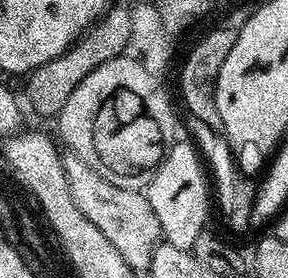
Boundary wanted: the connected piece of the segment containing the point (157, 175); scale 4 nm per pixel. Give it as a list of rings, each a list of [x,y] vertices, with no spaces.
[[[179,139],[177,142],[169,145],[166,156],[162,159],[162,163],[158,165],[158,169],[154,171],[150,177],[150,183],[146,185],[144,191],[148,202],[152,202],[152,210],[156,210],[156,218],[160,218],[160,230],[162,231],[162,240],[167,244],[176,246],[176,250],[191,251],[193,243],[200,233],[208,228],[206,219],[210,216],[210,202],[212,206],[212,188],[206,185],[206,176],[208,180],[208,172],[204,166],[203,157],[200,155],[199,149],[195,147],[189,139]]]

